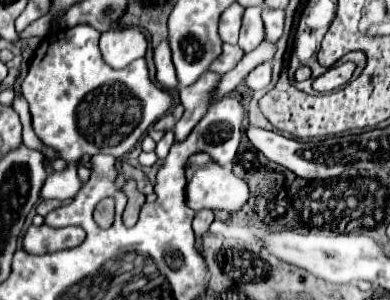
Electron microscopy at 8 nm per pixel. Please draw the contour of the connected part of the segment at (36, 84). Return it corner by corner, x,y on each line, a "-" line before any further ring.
76,25
70,29
52,31
50,37
46,37
38,45
36,53
30,59
28,75
22,81
20,89
30,105
34,133
44,143
44,147
54,149
66,161
64,171
52,173
46,179
44,189
40,191
42,199
60,199
60,201
72,199
84,187
84,181
78,177
78,163
84,155
106,153
106,155
114,155
116,159
124,157
144,137
150,125
156,119
160,119
172,105
170,91
160,89
156,83
150,81
144,59
136,59
126,69
116,71
102,61
98,51
98,39
100,33
90,25

